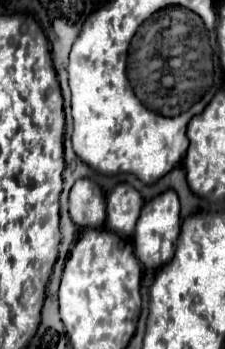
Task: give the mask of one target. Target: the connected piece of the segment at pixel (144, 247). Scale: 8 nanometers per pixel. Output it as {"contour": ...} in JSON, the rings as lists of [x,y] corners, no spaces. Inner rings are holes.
{"contour":[[[173,189],[163,191],[161,195],[149,199],[143,205],[141,215],[137,219],[137,225],[135,225],[133,245],[135,245],[137,259],[145,267],[157,269],[157,267],[163,267],[165,263],[171,261],[171,257],[175,253],[175,239],[179,235],[179,223],[181,223],[181,217],[179,217],[179,199],[177,199],[177,193]]]}

